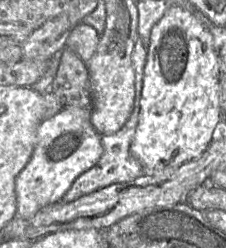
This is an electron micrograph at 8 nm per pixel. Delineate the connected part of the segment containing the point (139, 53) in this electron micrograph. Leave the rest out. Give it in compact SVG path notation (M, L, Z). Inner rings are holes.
M138 37L132 53L132 63L135 71L135 103L133 111L125 125L116 133L102 134L103 154L99 161L89 170L82 173L72 184L69 191L64 195L62 201L71 202L82 196L93 193L99 189L116 183L133 181L143 175L143 167L138 159L131 153L130 146L138 125L140 112L140 98L143 86L144 67L146 57L146 46Z

